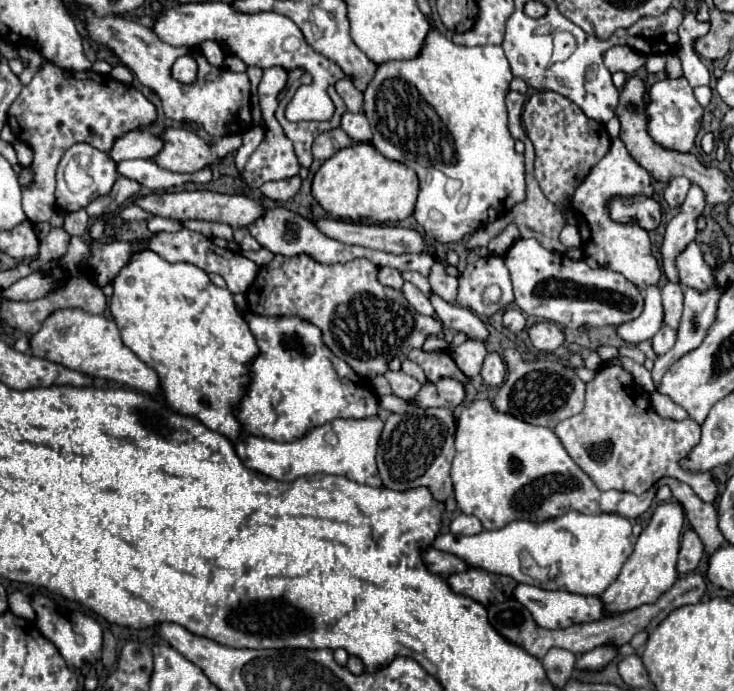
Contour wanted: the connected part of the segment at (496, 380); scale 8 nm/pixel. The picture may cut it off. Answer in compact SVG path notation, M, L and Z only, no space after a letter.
M488 353L486 361L482 365L482 371L480 371L484 383L488 383L492 387L500 387L504 381L504 373L506 373L506 365L504 365L502 357L498 353Z

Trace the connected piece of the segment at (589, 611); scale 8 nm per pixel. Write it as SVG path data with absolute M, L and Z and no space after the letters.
M516 585L514 597L532 613L534 621L544 629L564 629L576 623L590 623L604 617L602 601L598 597L588 595L576 595L568 591L546 591L534 585Z

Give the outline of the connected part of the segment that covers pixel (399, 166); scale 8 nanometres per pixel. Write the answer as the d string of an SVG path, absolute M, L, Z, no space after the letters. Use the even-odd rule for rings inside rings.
M352 143L322 163L312 179L312 197L334 219L368 219L374 223L402 221L414 211L418 177L404 163L386 159L370 143Z

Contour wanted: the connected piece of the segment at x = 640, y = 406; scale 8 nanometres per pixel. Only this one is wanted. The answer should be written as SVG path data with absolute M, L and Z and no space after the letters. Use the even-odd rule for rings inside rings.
M598 371L596 377L586 385L584 409L578 415L560 421L554 427L554 433L574 463L588 473L602 491L616 489L642 495L660 477L676 477L678 481L688 483L702 501L712 503L718 497L714 479L708 471L690 473L682 471L678 465L680 457L688 455L688 451L700 441L700 425L692 419L672 421L660 417L652 409L648 393L638 387L632 377L600 377ZM592 383L602 393L592 393Z

